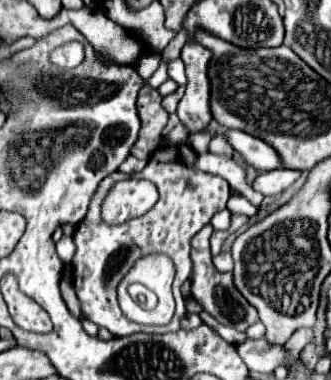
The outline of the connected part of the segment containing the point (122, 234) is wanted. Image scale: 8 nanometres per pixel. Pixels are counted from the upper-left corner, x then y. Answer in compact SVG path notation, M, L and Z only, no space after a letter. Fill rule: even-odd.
M162 145L148 159L146 167L140 171L140 177L152 181L158 187L160 199L158 203L144 213L142 217L130 219L124 225L106 227L100 221L100 203L106 191L96 189L86 217L76 225L72 239L76 245L74 253L74 279L76 279L76 295L82 305L82 317L96 323L98 327L106 327L114 337L126 337L134 333L170 333L180 329L180 319L186 315L186 301L182 297L182 283L192 273L192 237L210 223L212 215L226 208L230 197L228 181L218 175L204 173L196 167L198 153L190 145ZM148 255L168 255L176 265L174 277L174 299L176 313L168 325L138 325L128 321L118 303L116 303L116 287L122 277L130 271L130 267Z

